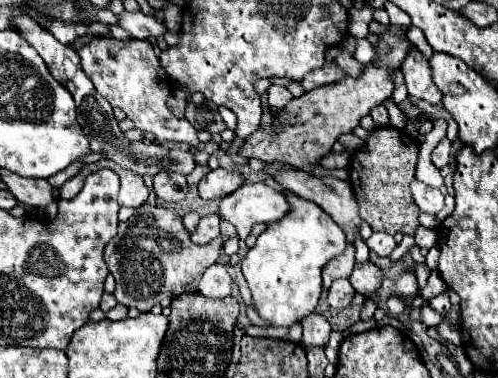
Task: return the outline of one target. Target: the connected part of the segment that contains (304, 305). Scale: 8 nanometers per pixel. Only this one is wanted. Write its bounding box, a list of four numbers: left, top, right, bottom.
[240,192,346,328]

